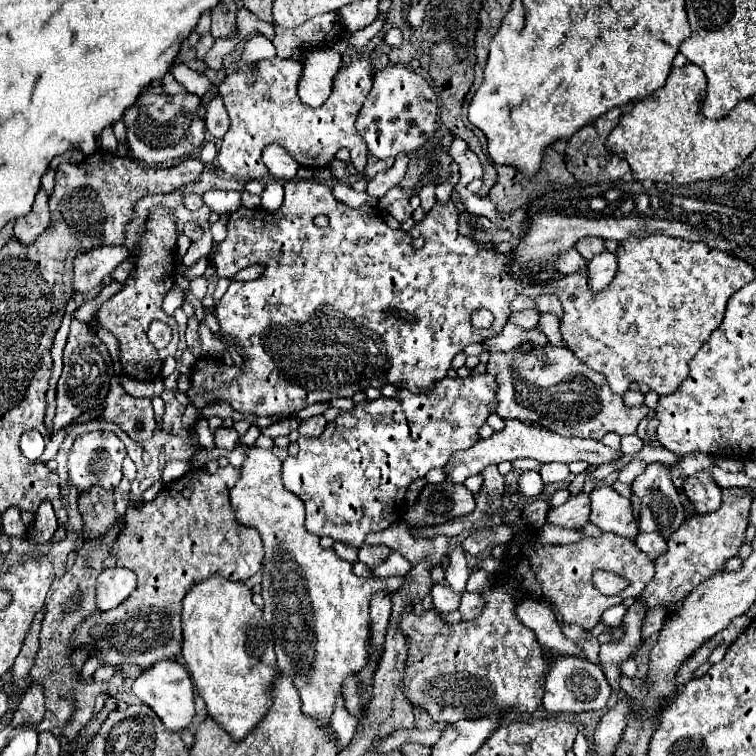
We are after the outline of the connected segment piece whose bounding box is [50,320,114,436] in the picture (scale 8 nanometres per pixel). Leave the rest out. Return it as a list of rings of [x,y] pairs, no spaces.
[[[72,320],[68,342],[64,348],[64,370],[56,384],[56,416],[50,436],[68,428],[84,412],[94,412],[104,402],[112,376],[114,376],[114,362],[108,354],[108,348],[96,334],[86,330],[86,324]]]

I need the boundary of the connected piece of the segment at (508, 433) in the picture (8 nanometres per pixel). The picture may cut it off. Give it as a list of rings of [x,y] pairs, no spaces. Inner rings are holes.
[[[506,418],[504,428],[500,432],[494,432],[486,440],[478,440],[468,450],[454,452],[452,458],[448,460],[448,464],[444,466],[444,470],[446,470],[448,482],[464,482],[468,476],[480,474],[488,464],[500,464],[500,462],[516,460],[516,458],[536,458],[538,462],[564,462],[564,464],[570,464],[576,460],[584,460],[588,464],[604,464],[604,462],[616,460],[618,456],[620,456],[618,450],[610,450],[600,440],[560,436],[560,434],[554,434],[546,428],[534,428],[528,422],[518,422],[518,420]]]

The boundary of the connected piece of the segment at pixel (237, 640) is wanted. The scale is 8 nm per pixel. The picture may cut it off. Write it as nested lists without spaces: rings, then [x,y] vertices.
[[[212,574],[188,588],[182,600],[182,656],[198,694],[206,702],[208,714],[218,720],[234,740],[242,740],[270,708],[270,688],[278,674],[272,630],[262,616],[262,608],[252,602],[252,592],[244,582],[232,582],[220,574]]]

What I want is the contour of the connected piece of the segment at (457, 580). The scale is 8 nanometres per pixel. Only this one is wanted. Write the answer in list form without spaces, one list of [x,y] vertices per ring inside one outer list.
[[[461,543],[450,553],[449,560],[449,566],[444,570],[446,581],[454,592],[462,594],[465,591],[466,582],[471,574],[471,570],[467,567]]]

